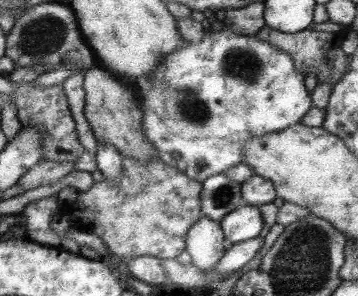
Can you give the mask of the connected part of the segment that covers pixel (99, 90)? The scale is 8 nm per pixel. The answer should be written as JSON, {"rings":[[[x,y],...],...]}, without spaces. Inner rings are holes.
{"rings":[[[94,65],[83,76],[84,89],[83,115],[91,127],[97,144],[111,144],[122,158],[133,158],[135,162],[147,163],[159,160],[158,151],[146,139],[141,129],[141,111],[135,99],[135,91],[121,85],[117,79],[111,79],[111,73]]]}

